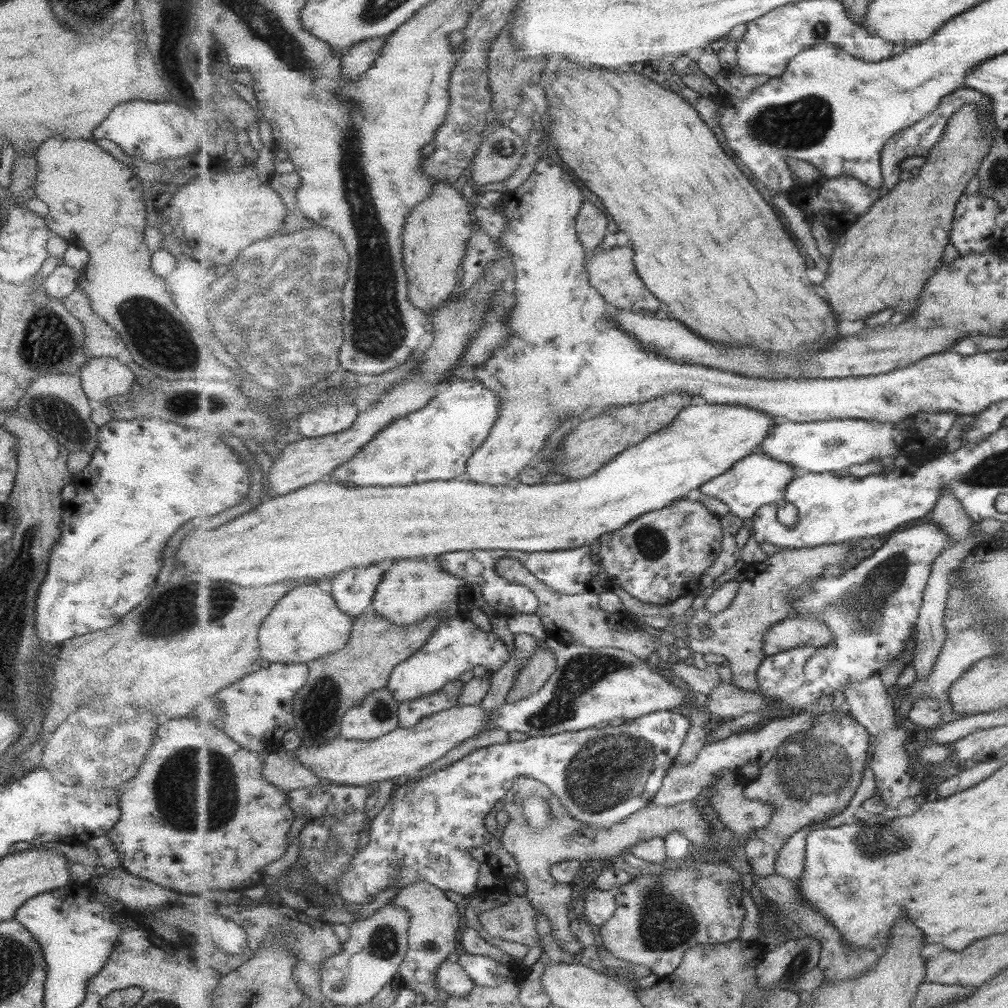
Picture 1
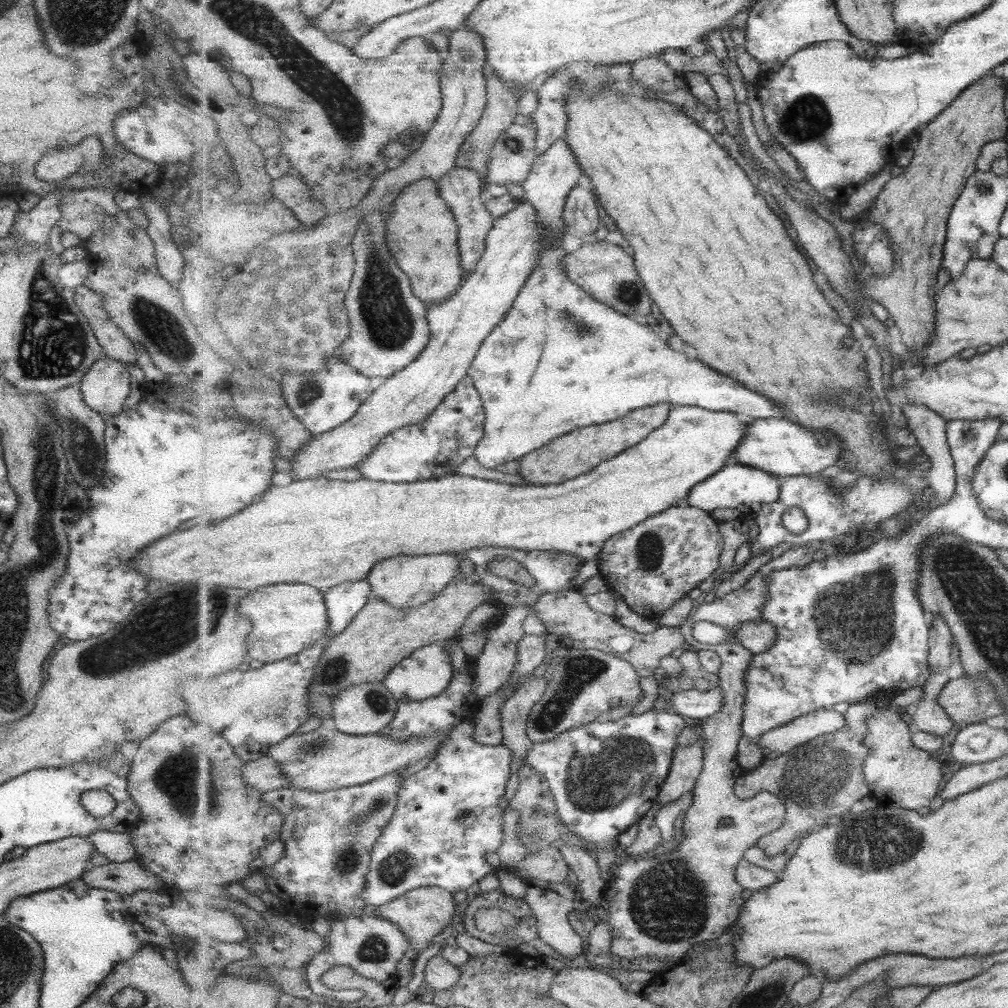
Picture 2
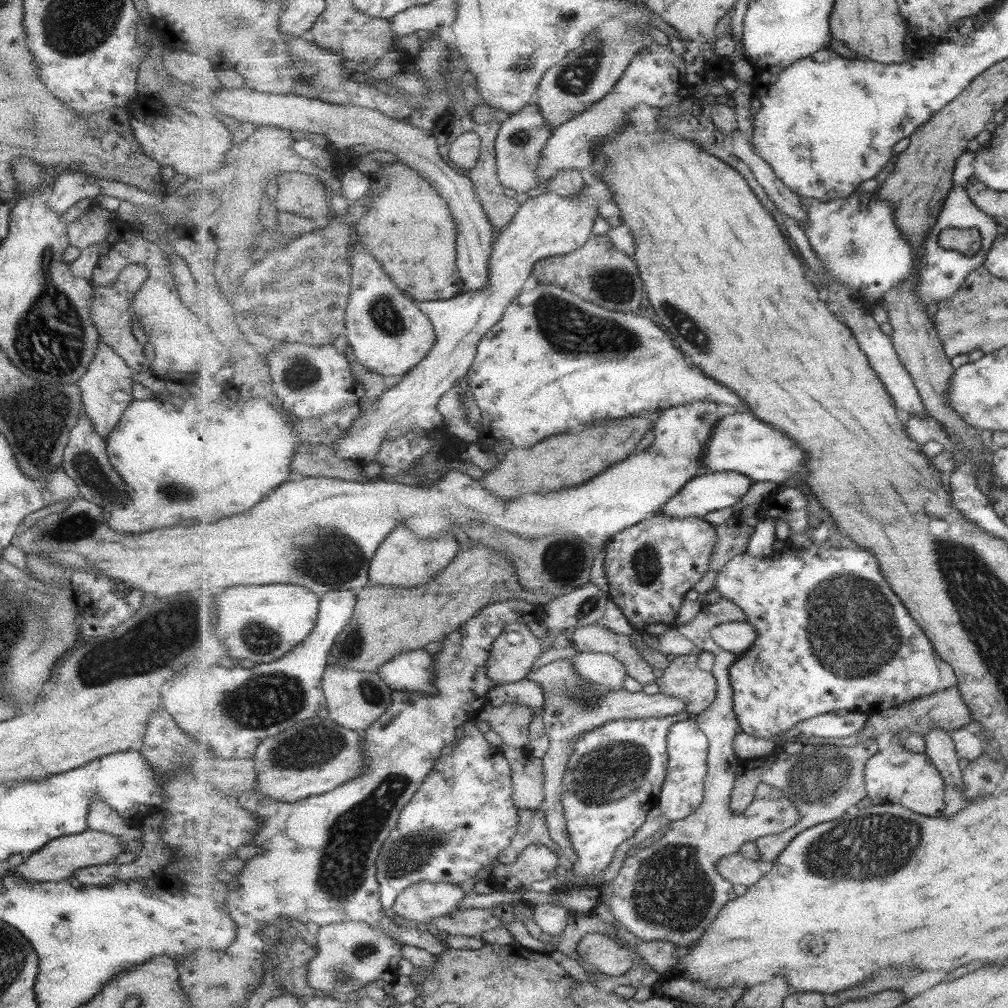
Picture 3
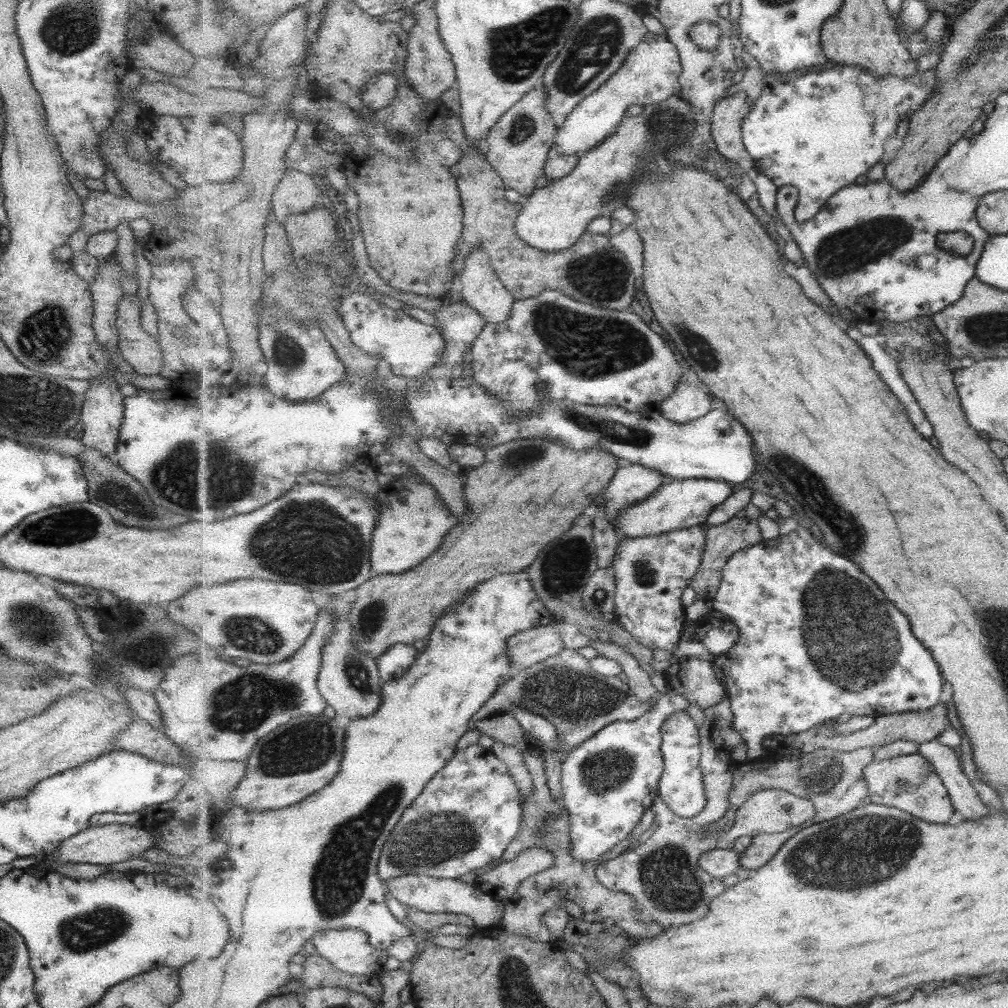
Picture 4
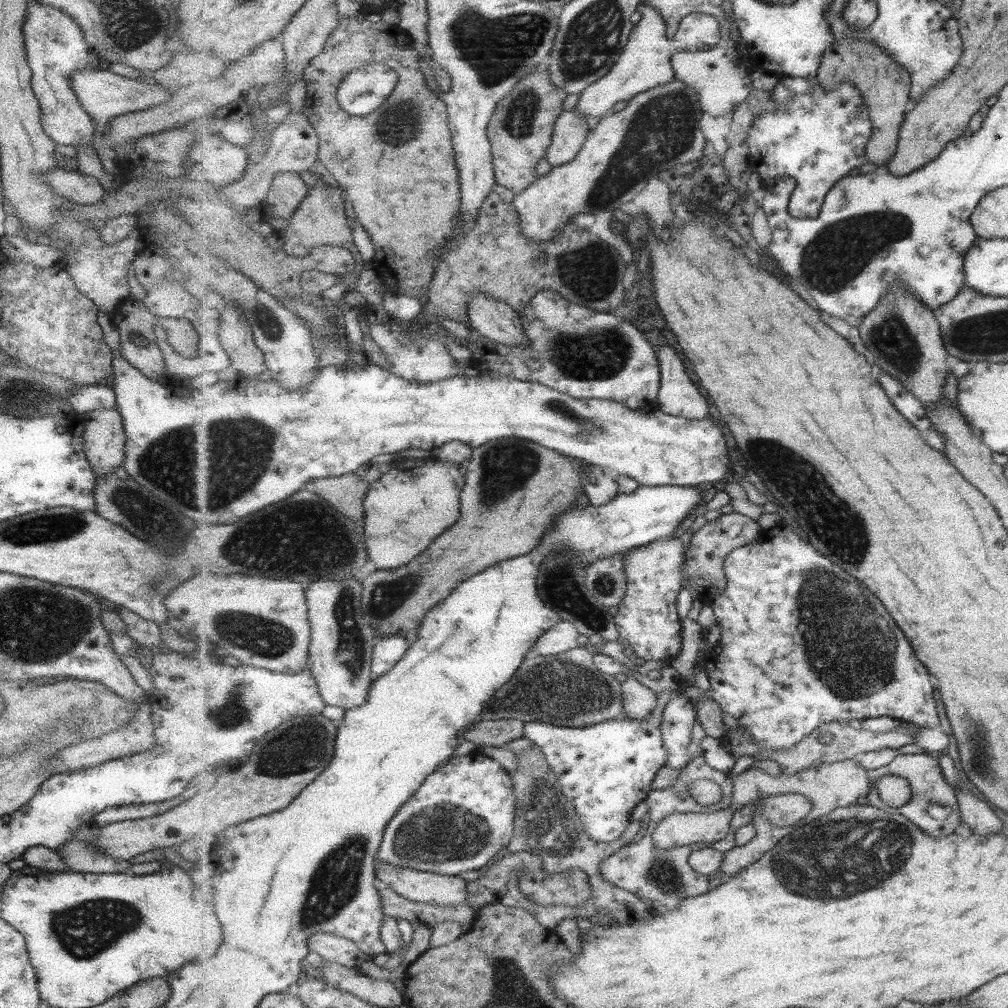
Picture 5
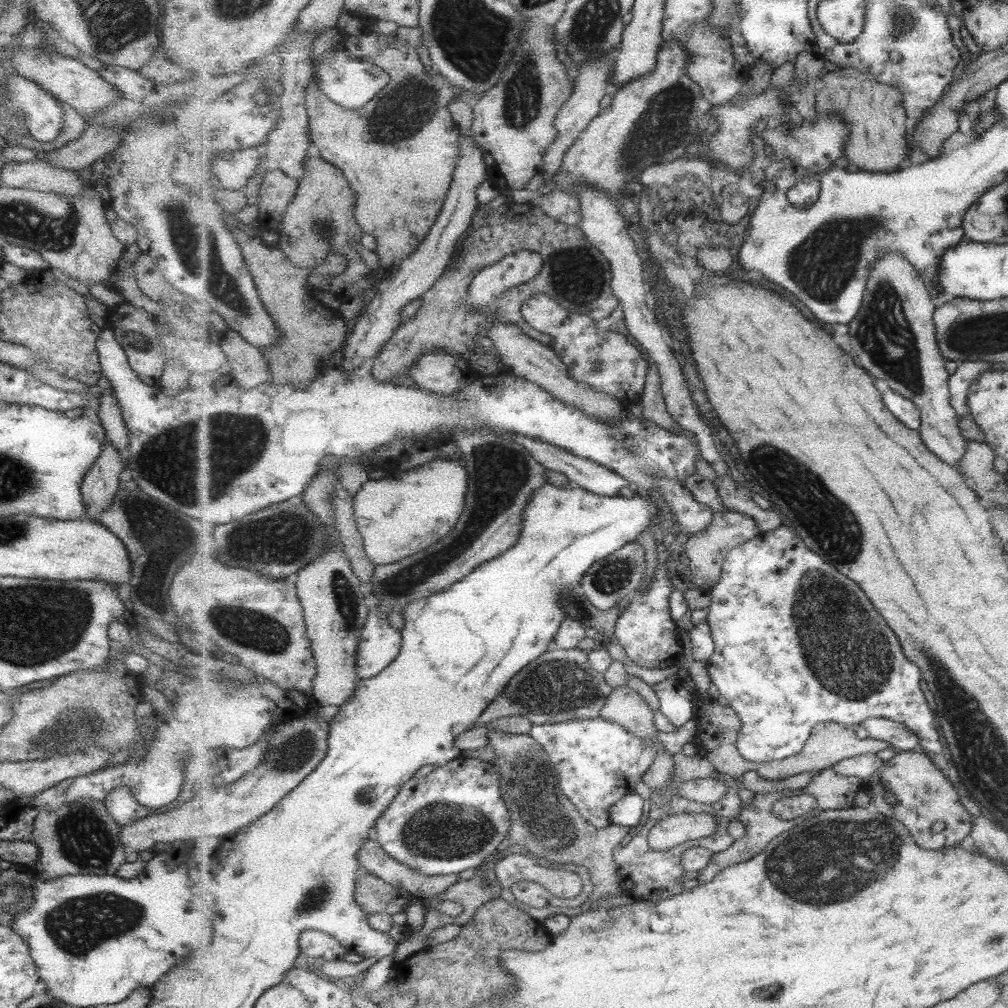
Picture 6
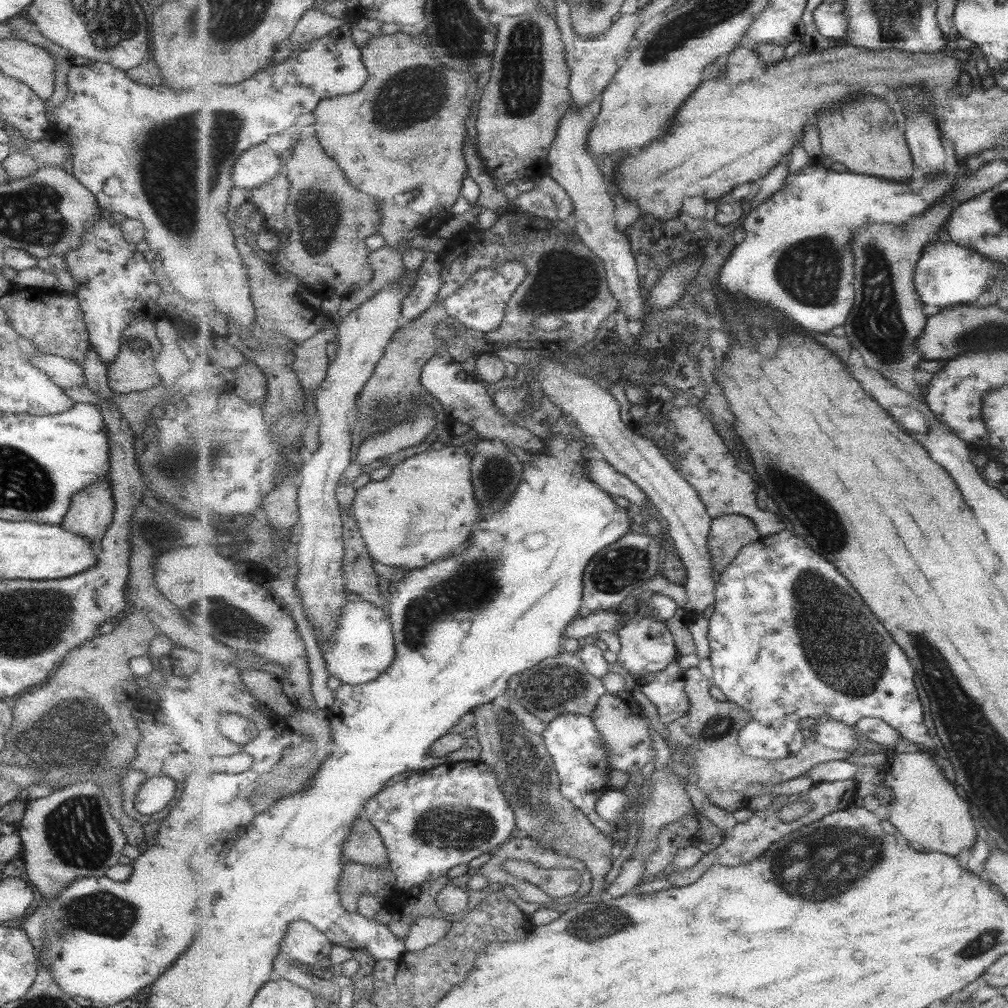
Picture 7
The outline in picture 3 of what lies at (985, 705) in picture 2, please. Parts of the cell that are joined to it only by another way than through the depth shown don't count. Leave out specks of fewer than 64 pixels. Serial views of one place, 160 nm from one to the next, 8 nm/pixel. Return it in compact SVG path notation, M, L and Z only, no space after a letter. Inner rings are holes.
M953 685L945 690L939 690L933 695L925 697L925 699L917 699L913 703L904 703L899 707L889 708L881 713L873 713L866 723L866 727L857 731L850 737L835 737L827 741L820 736L803 737L802 744L833 744L837 747L857 746L862 743L862 740L868 738L879 738L883 732L903 732L903 730L909 730L911 733L917 733L925 736L932 728L940 726L945 730L954 731L955 729L961 729L962 726L973 722L972 712L968 710L967 704L964 703L963 694L960 692L958 685Z

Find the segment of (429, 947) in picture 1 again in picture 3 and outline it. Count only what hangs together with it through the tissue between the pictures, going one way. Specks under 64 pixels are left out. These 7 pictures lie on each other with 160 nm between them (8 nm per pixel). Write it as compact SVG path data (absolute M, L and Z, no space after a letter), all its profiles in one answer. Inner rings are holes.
M423 881L408 886L396 900L392 910L396 918L406 918L412 926L447 916L459 908L467 896L459 885Z

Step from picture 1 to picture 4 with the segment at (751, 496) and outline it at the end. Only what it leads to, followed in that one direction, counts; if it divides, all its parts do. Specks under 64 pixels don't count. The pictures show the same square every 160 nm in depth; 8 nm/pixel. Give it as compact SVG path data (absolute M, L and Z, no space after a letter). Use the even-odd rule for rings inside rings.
M701 478L670 480L658 491L648 496L648 499L624 508L612 519L617 533L622 532L624 538L641 538L642 536L657 536L665 532L704 525L707 516L723 504L733 494L733 485L724 480L709 480Z

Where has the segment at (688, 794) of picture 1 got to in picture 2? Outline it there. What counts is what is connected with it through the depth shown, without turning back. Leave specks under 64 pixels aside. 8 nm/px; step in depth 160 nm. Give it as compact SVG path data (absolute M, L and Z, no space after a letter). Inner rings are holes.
M819 709L766 732L760 736L757 743L763 749L766 758L773 759L800 744L827 733L837 732L840 728L845 728L845 725L844 714L834 709Z

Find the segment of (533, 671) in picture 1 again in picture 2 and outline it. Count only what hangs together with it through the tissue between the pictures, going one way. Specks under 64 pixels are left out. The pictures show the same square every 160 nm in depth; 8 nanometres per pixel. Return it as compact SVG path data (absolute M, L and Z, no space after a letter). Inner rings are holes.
M532 676L502 706L503 745L513 751L513 760L521 764L521 767L524 765L524 757L534 745L528 735L528 718L532 708L541 701L547 687L545 678Z

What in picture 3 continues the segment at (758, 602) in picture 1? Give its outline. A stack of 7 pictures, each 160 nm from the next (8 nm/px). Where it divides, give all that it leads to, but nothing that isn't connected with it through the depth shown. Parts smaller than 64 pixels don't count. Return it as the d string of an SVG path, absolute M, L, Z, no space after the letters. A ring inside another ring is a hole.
M721 598L716 604L705 603L695 620L689 622L689 624L677 627L677 630L683 636L695 642L703 651L714 652L716 654L716 663L712 670L718 682L716 700L705 712L694 717L710 742L708 773L704 782L704 801L691 816L683 820L667 822L668 829L659 841L655 841L648 848L643 848L630 854L625 859L617 878L605 887L601 887L601 900L606 902L606 905L617 917L617 920L623 926L626 926L629 932L647 942L669 940L669 942L676 944L678 947L686 949L694 945L703 936L707 928L711 926L717 915L720 914L722 906L738 897L733 892L733 883L720 875L718 860L739 853L745 843L757 842L764 836L773 836L785 832L793 828L801 820L801 813L796 804L783 791L767 783L760 784L759 790L756 791L756 796L747 811L736 814L730 808L732 790L736 787L736 778L743 770L744 764L734 748L735 736L742 732L742 728L740 721L735 716L735 712L733 712L735 694L732 687L732 677L730 676L730 668L734 662L737 662L740 654L735 654L715 644L714 640L709 636L709 631L723 623L745 623L747 620L747 613L740 606L735 605L733 601L727 598Z

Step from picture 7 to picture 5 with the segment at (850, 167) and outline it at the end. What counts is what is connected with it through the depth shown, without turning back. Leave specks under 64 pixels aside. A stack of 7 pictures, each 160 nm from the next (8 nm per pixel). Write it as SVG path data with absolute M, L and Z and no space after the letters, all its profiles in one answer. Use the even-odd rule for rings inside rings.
M846 38L834 42L834 45L824 52L824 58L821 61L821 68L818 72L818 82L825 91L835 91L835 89L839 89L843 85L843 82L853 82L853 85L861 91L874 126L871 140L867 144L867 158L871 163L875 163L878 166L887 166L897 153L902 124L911 107L910 93L912 92L913 84L911 73L878 44L870 40L864 40L864 38L856 40Z

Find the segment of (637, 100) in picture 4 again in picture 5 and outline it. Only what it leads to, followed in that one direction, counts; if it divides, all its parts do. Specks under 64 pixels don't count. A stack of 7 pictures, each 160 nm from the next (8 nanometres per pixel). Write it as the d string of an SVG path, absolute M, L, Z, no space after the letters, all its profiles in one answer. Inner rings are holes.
M643 1L638 12L640 21L633 27L629 42L625 45L620 59L615 63L609 75L601 78L580 94L576 109L589 123L594 124L611 114L619 101L629 101L643 92L649 92L659 86L673 84L676 80L676 69L672 65L672 56L679 50L677 42L671 42L666 33L665 19L651 3Z

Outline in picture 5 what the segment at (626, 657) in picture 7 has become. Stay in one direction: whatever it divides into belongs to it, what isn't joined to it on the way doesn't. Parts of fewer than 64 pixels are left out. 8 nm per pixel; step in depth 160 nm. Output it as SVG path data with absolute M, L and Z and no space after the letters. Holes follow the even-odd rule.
M669 536L622 554L628 582L627 593L614 610L614 622L621 639L631 644L632 651L657 665L671 663L680 655L683 647L682 619L677 601L686 586L686 550L680 539Z

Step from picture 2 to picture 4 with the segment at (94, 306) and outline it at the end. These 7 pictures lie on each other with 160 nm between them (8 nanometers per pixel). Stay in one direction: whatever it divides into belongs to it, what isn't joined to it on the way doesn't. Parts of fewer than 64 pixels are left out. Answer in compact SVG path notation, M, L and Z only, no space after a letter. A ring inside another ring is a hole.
M135 294L124 295L118 302L116 329L120 350L125 362L141 376L160 374L162 368L162 350L149 333L139 325L140 300Z

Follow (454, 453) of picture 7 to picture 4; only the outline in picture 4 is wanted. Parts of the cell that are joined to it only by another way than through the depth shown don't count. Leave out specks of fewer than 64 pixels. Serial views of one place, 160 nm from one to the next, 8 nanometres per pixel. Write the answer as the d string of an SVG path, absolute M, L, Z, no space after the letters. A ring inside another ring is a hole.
M403 473L394 476L376 495L380 513L372 534L372 570L375 574L395 575L409 572L429 560L444 538L460 520L437 494L436 488L417 474L417 478Z

